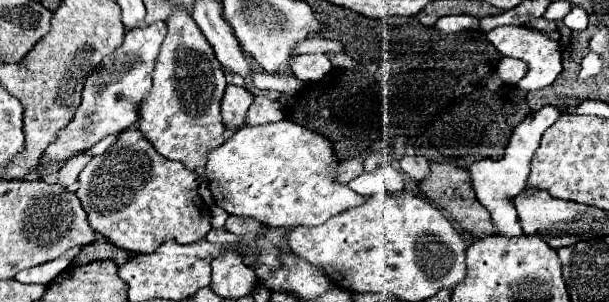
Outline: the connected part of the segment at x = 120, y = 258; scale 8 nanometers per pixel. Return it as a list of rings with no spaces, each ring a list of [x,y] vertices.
[[[99,238],[99,240],[83,246],[79,256],[73,260],[73,264],[83,266],[83,264],[89,264],[89,262],[95,262],[95,260],[111,260],[111,262],[121,266],[129,260],[129,252],[109,244],[109,240],[105,240],[105,238]]]

